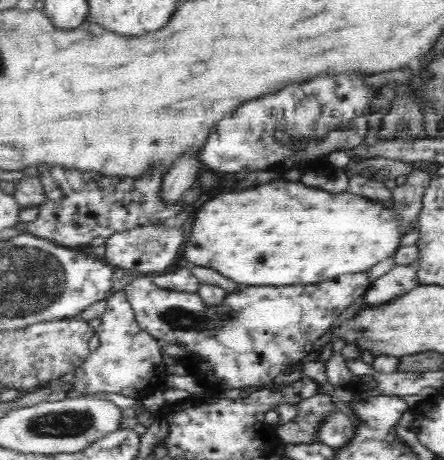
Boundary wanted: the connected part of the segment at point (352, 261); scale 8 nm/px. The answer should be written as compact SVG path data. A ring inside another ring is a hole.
M295 176L283 183L275 181L247 191L221 193L207 200L195 213L191 235L185 247L185 261L195 267L209 267L213 272L241 284L264 288L275 285L311 285L343 273L366 272L373 265L396 253L403 235L393 220L393 212L377 202L345 193L331 195L327 191L309 189Z

